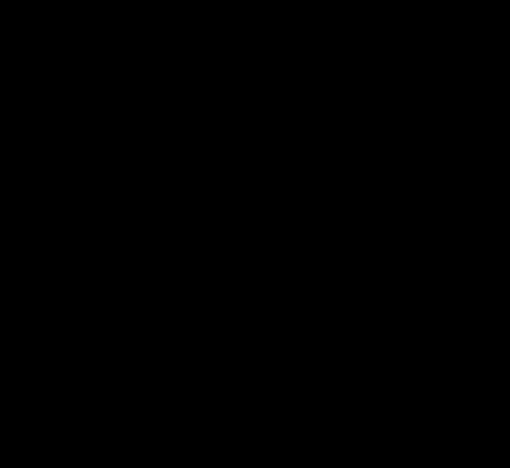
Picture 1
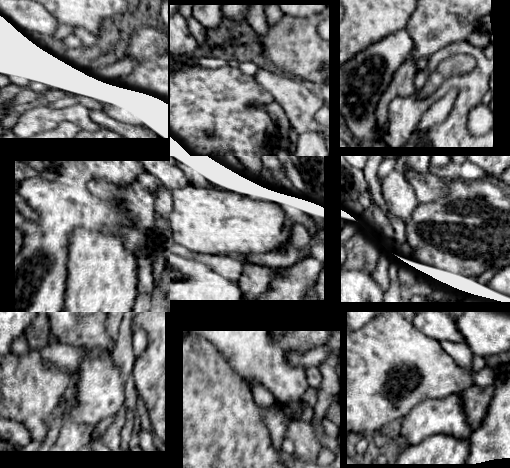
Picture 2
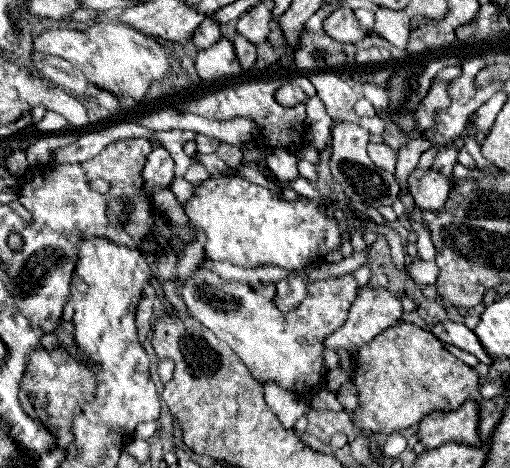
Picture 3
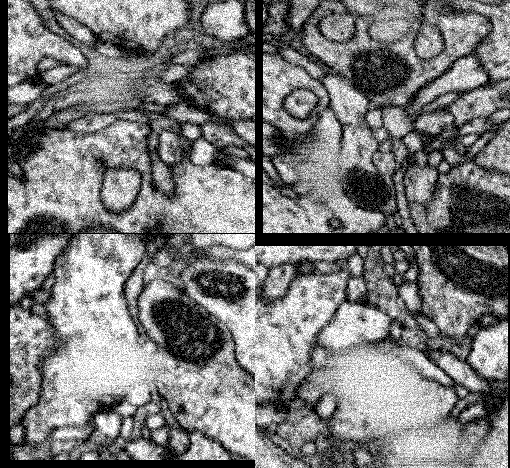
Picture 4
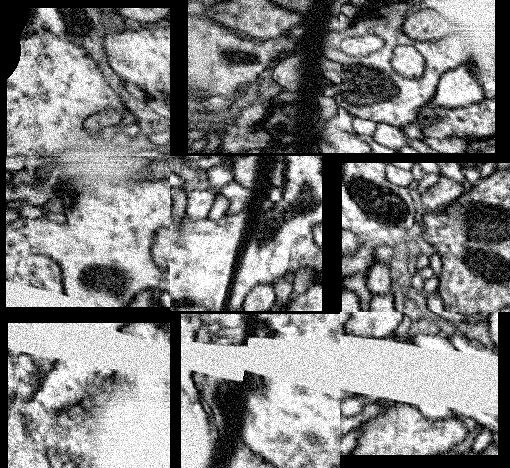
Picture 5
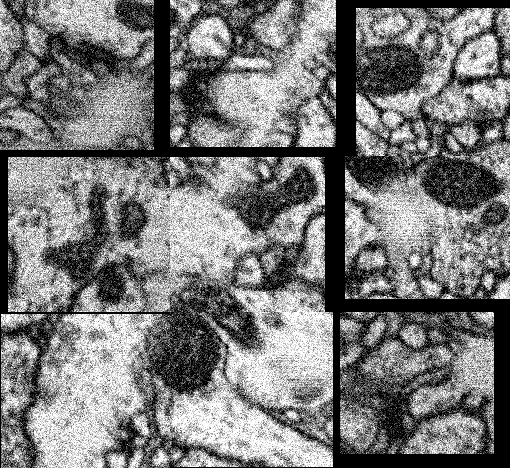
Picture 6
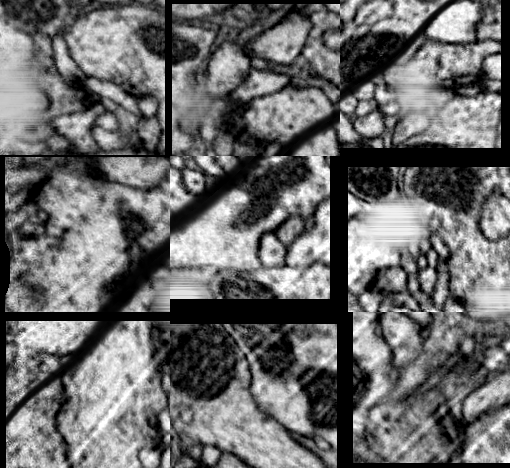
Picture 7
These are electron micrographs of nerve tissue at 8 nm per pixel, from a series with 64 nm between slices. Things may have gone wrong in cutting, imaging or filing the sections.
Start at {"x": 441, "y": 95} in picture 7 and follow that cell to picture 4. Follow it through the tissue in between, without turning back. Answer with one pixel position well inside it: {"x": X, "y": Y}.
{"x": 433, "y": 124}

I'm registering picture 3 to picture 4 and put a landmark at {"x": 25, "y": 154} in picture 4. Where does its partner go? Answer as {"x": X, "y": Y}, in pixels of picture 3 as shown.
{"x": 24, "y": 189}

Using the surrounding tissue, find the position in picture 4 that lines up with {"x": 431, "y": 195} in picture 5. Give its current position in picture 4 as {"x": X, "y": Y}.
{"x": 408, "y": 175}

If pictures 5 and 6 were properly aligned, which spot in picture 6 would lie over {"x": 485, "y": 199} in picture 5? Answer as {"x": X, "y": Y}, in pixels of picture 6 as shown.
{"x": 470, "y": 159}

